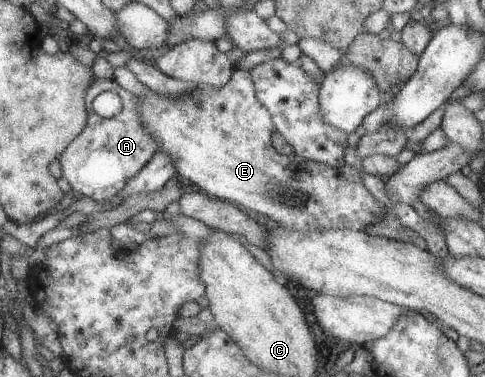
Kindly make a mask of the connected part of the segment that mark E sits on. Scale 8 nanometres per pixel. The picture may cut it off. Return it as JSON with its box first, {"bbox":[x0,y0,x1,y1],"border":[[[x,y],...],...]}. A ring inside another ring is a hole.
{"bbox":[140,69,386,232],"border":[[[235,69],[228,83],[220,88],[197,86],[199,92],[179,100],[161,97],[157,92],[153,92],[148,99],[140,97],[140,112],[152,136],[160,143],[160,150],[169,153],[174,161],[178,175],[189,179],[211,197],[261,213],[270,219],[270,224],[288,230],[319,228],[360,232],[373,222],[378,222],[386,213],[386,208],[363,186],[361,175],[354,167],[344,163],[338,168],[330,168],[315,161],[313,167],[300,167],[291,156],[275,151],[270,140],[274,130],[270,113],[257,101],[253,86],[248,71]]]}

